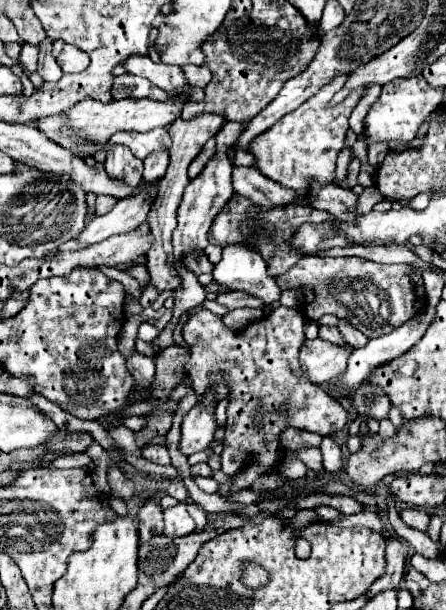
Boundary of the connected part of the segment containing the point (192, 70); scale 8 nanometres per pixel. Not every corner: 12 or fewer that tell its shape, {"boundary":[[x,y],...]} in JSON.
{"boundary":[[186,65],[188,85],[204,89],[212,79],[206,65]]}

